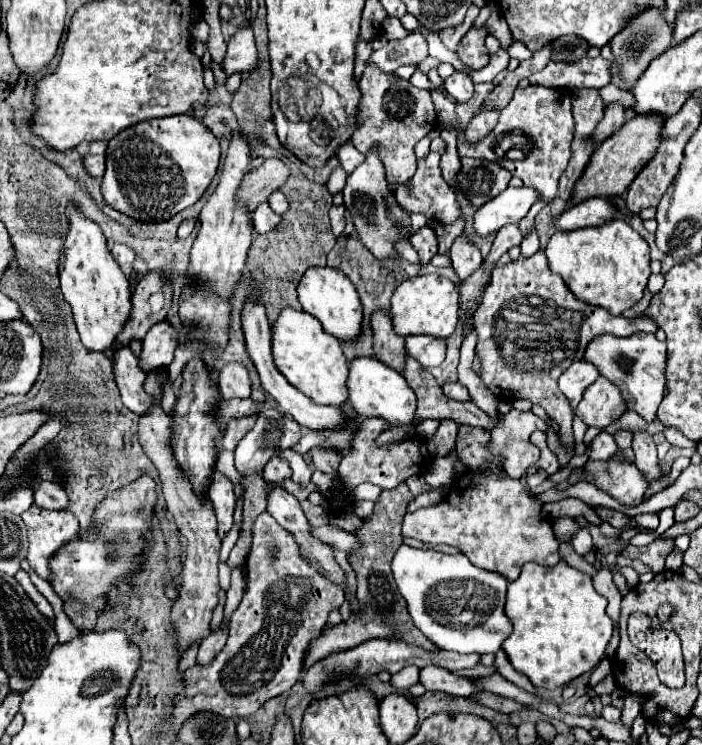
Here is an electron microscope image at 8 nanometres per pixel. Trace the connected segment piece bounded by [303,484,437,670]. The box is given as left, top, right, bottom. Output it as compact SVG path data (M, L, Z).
M401 484L393 490L383 490L379 500L375 502L373 516L357 530L357 538L361 540L363 548L355 554L349 554L349 562L353 570L357 572L357 594L361 594L361 606L359 612L349 616L347 622L341 622L333 628L323 628L317 638L311 640L305 658L303 658L303 670L311 668L315 662L335 654L349 650L357 644L363 644L371 638L399 638L407 644L417 644L427 652L435 652L435 644L413 624L405 598L397 592L393 572L391 572L391 560L397 552L397 548L403 544L401 536L401 520L405 516L405 506L413 500L413 494L409 492L407 484Z

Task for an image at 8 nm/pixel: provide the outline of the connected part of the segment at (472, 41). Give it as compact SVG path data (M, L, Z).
M471 28L459 42L455 54L459 56L459 60L467 67L473 70L483 68L489 62L489 56L485 56L485 36L489 32L485 28Z

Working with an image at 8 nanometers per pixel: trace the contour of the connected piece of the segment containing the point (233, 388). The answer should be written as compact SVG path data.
M225 364L219 370L219 394L221 398L249 398L251 396L251 380L247 370L241 364Z

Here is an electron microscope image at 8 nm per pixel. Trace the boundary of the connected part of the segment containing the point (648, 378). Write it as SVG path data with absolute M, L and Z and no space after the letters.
M635 332L627 338L601 334L589 342L583 360L593 364L599 370L599 374L613 380L613 384L621 388L629 410L635 410L647 422L653 422L657 406L661 404L665 394L665 342L659 342L653 334L647 332Z

